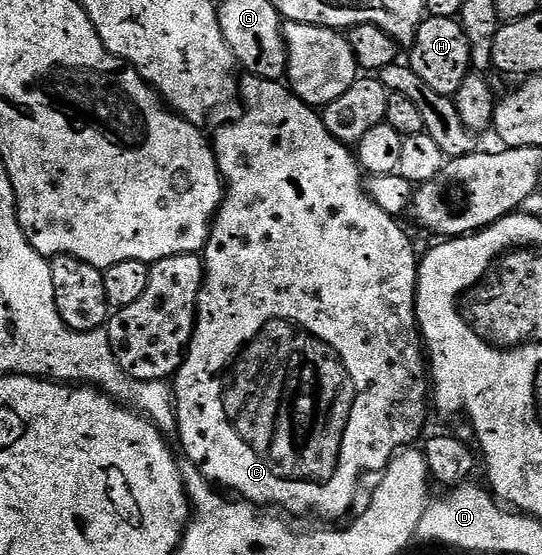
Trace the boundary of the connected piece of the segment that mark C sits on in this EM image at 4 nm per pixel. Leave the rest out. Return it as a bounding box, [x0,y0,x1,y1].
[173,75,429,519]

